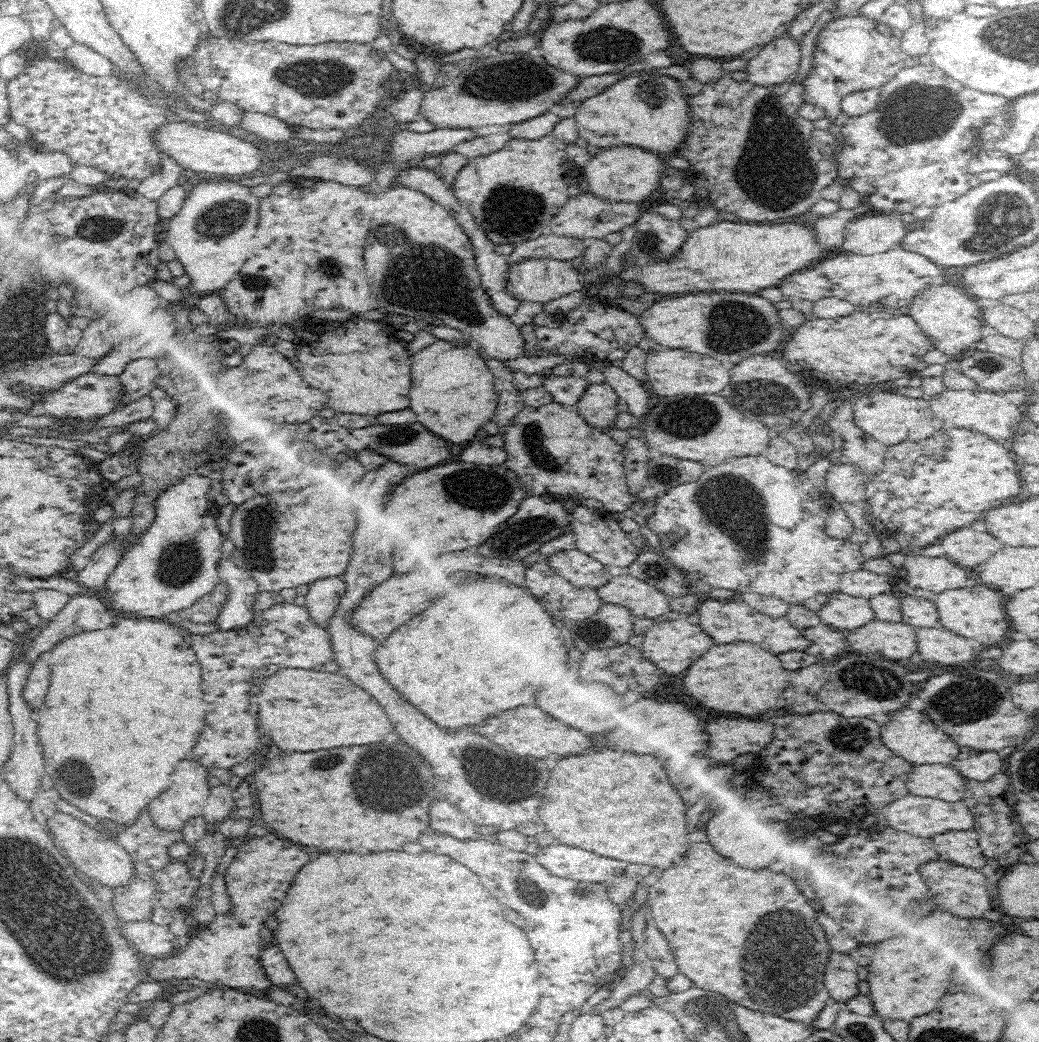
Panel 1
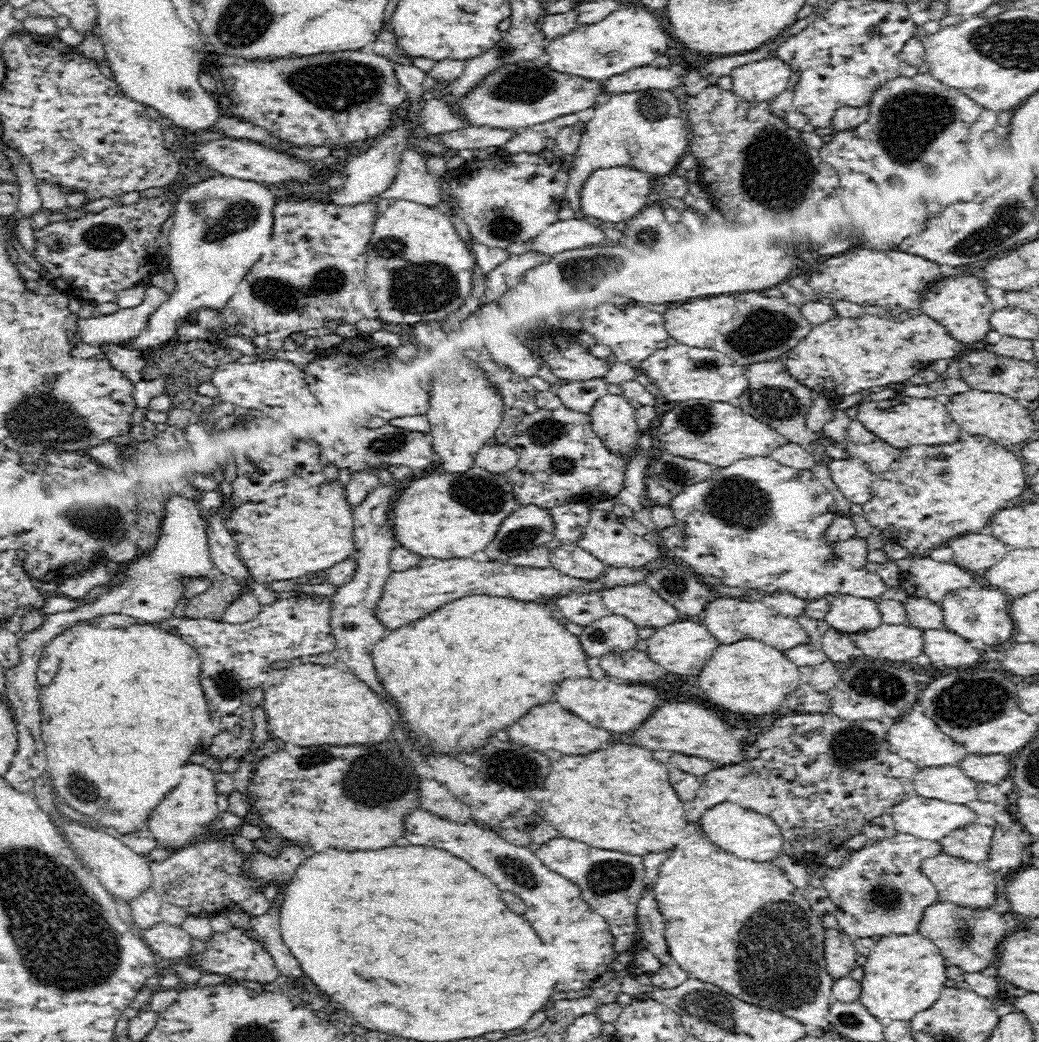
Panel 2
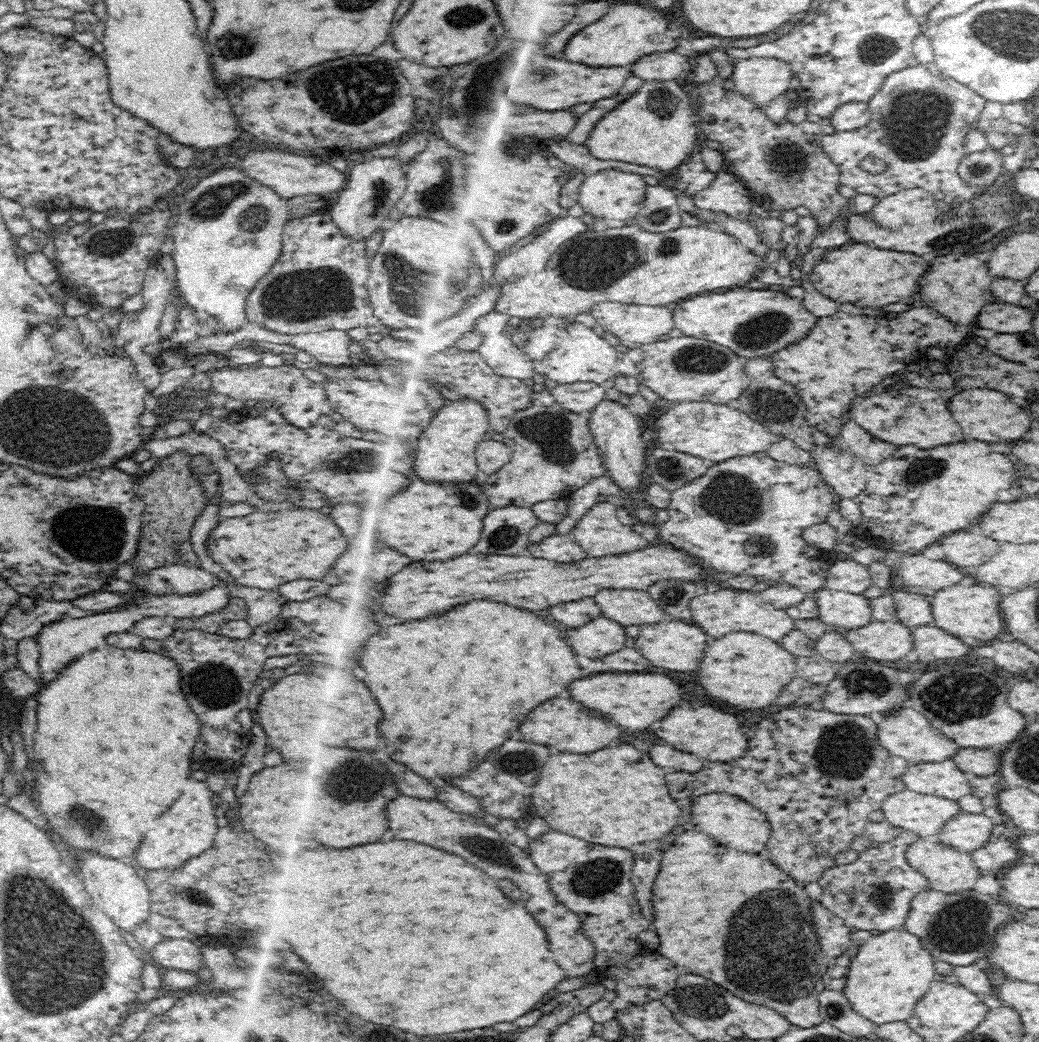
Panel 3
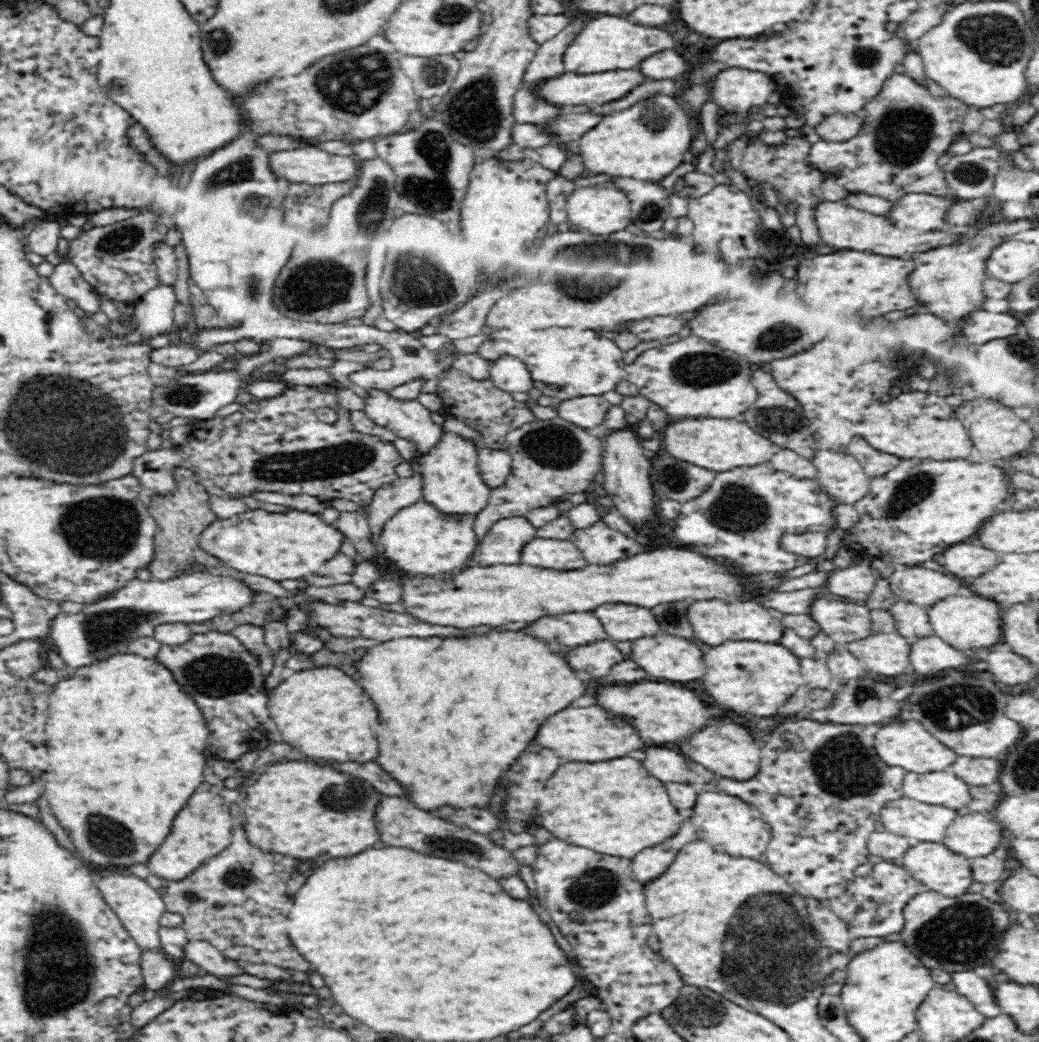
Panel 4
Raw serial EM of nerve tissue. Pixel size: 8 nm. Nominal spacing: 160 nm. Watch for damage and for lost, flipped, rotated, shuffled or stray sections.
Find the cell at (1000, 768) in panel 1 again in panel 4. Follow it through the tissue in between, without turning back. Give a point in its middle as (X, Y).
(977, 772)

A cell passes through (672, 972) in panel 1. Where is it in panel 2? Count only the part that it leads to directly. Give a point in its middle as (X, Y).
(652, 928)

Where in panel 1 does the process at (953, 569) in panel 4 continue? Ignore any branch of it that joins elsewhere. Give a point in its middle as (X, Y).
(969, 548)

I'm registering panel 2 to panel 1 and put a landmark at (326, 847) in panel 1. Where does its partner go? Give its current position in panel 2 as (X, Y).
(327, 841)

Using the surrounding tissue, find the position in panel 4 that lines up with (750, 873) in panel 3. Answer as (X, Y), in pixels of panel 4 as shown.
(755, 882)

